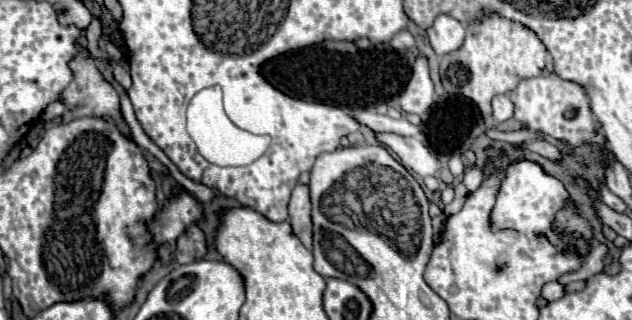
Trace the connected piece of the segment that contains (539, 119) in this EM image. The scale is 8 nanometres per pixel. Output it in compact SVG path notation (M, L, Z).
M551 72L549 76L521 80L517 84L517 88L513 92L509 92L507 96L515 104L513 118L517 122L521 122L525 128L543 132L543 134L563 140L563 142L569 142L575 148L579 148L583 144L593 144L593 146L605 148L607 140L601 134L601 128L595 124L593 110L589 108L589 96L585 96L585 88L581 88L581 84L561 80L555 72Z

